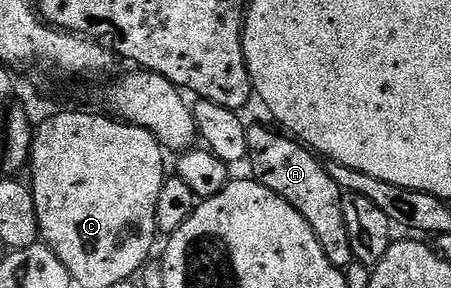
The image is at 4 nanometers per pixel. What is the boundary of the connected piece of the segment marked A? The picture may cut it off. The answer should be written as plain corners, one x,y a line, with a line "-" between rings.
248,125
248,161
252,165
251,176
261,181
274,195
286,199
306,223
310,223
310,231
318,239
322,251
326,251
326,259
334,263
341,271
353,261
350,251
350,238
346,232
346,219
342,219
342,199
344,193
330,179
328,166
311,149
299,141
275,128
267,129
264,125

